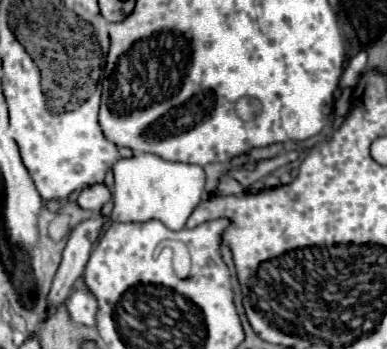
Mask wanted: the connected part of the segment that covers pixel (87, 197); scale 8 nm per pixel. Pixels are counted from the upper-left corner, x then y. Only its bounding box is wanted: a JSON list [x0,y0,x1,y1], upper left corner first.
[77,183,111,211]

